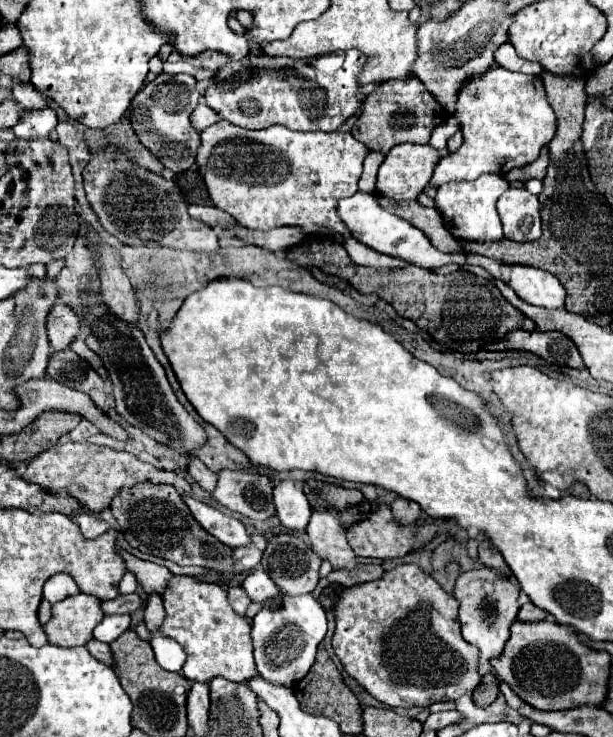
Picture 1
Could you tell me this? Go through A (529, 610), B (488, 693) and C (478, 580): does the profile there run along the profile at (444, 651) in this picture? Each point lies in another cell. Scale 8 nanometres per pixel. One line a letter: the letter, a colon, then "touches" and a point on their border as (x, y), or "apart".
A: apart
B: touches (477, 685)
C: touches (463, 635)

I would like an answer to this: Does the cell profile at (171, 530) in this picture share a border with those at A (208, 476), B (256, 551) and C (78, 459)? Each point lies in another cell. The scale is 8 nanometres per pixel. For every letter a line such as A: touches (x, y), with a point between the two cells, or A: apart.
A: apart
B: touches (232, 560)
C: touches (129, 486)

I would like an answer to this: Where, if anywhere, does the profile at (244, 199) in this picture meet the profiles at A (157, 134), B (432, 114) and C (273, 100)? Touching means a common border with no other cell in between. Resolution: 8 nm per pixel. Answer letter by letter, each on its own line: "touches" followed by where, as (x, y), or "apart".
A: touches (197, 149)
B: touches (359, 140)
C: touches (278, 125)

